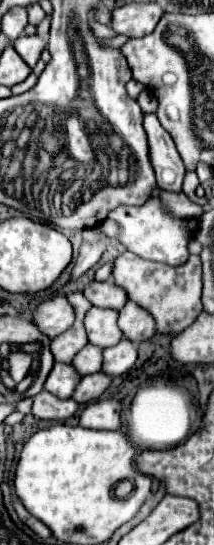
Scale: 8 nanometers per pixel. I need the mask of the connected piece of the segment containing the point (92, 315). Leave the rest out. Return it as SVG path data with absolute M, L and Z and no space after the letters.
M93 306L85 316L85 330L89 342L101 348L117 344L123 338L123 332L117 326L117 316L119 316L117 310Z

